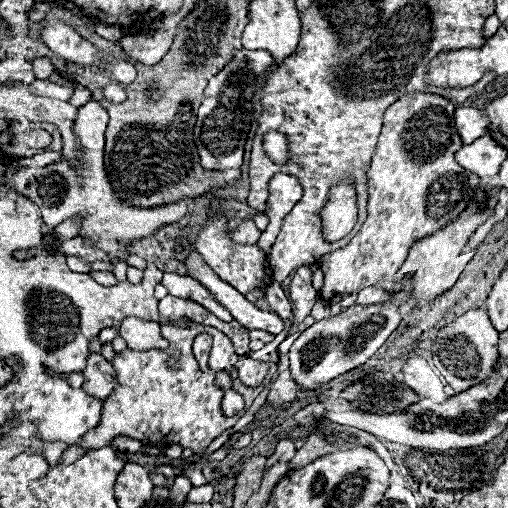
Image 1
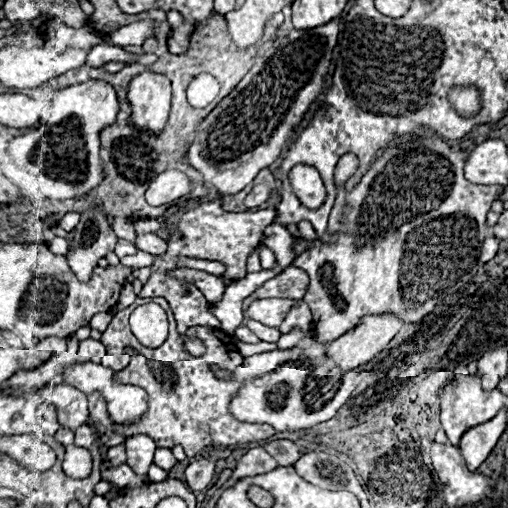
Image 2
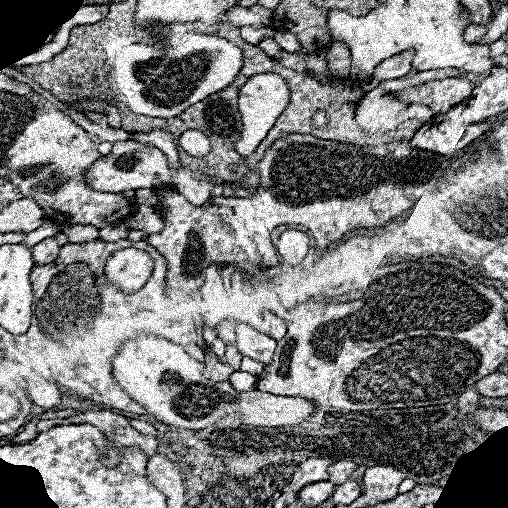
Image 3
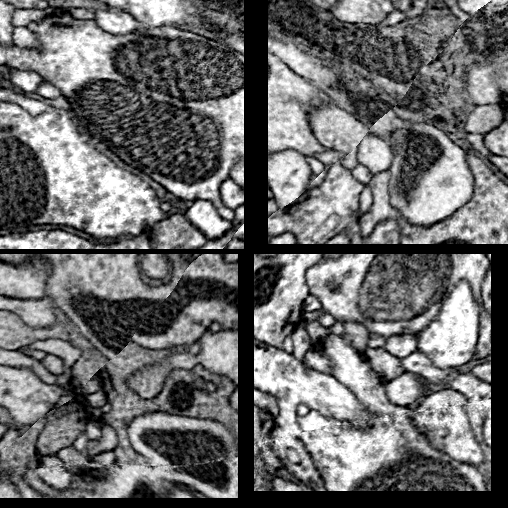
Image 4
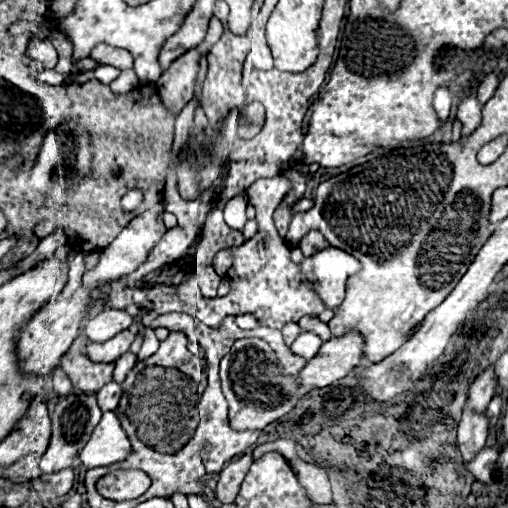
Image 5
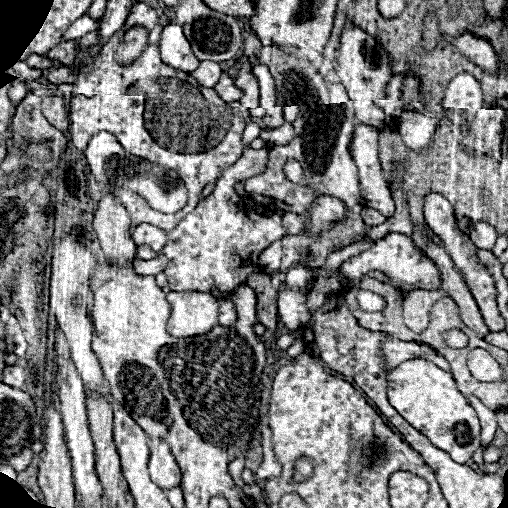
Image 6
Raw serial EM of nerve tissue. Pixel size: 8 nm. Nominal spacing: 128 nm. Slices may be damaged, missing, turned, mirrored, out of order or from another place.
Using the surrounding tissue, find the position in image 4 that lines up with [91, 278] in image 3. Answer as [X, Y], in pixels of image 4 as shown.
[370, 292]

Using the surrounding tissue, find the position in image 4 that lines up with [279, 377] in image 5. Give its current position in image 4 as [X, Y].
[414, 161]

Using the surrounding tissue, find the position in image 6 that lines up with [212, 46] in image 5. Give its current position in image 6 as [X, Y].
[468, 324]

